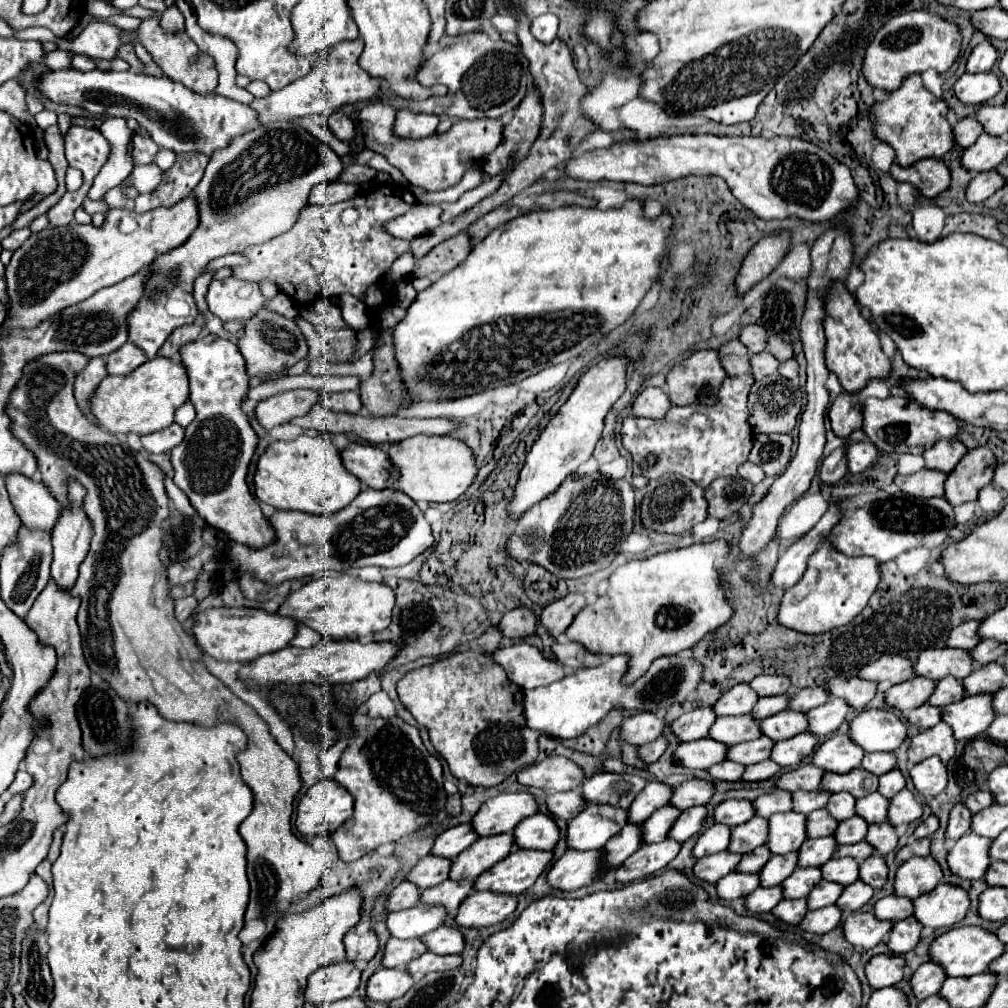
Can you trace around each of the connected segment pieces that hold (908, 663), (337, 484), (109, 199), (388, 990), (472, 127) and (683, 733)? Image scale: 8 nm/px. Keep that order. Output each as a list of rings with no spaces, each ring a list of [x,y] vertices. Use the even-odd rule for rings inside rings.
[[[882,656],[878,658],[876,662],[864,666],[860,670],[860,678],[866,678],[866,680],[876,680],[876,682],[882,682],[882,680],[888,680],[892,684],[900,684],[904,680],[910,680],[910,678],[916,678],[916,672],[912,670],[912,660],[908,660],[906,656]]]
[[[298,436],[292,442],[274,442],[260,456],[256,468],[256,498],[278,510],[334,514],[348,506],[360,492],[360,480],[342,466],[338,450],[328,440]]]
[[[120,186],[108,190],[108,192],[104,194],[104,202],[108,204],[108,208],[114,208],[114,206],[116,206],[116,208],[126,208],[126,198],[122,196]]]
[[[380,968],[370,980],[366,994],[370,1000],[380,1002],[392,1002],[400,996],[404,996],[414,984],[412,974],[406,968]]]
[[[368,104],[360,112],[360,126],[364,134],[364,144],[368,150],[380,152],[386,156],[386,160],[396,166],[404,178],[414,184],[422,186],[430,192],[438,192],[444,188],[450,188],[458,184],[466,172],[466,168],[472,168],[480,162],[482,156],[492,152],[500,140],[502,140],[502,122],[500,118],[484,118],[484,120],[458,120],[448,132],[444,134],[432,134],[420,140],[412,138],[398,138],[394,134],[394,118],[396,110],[386,104]]]
[[[694,708],[692,712],[686,712],[678,720],[674,720],[672,730],[682,742],[692,742],[706,738],[714,722],[716,722],[716,714],[712,712],[712,708]]]

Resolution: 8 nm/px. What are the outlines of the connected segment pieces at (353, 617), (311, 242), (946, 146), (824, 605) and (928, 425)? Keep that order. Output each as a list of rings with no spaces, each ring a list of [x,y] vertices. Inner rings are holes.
[[[346,573],[310,580],[292,592],[280,606],[280,616],[292,616],[298,624],[306,624],[330,640],[358,640],[388,628],[394,608],[394,592],[384,582],[364,582]]]
[[[384,184],[332,206],[308,204],[300,210],[296,224],[288,232],[272,238],[270,242],[246,248],[242,256],[248,258],[248,264],[234,266],[232,276],[256,284],[268,280],[298,306],[312,304],[324,296],[334,298],[346,290],[358,300],[364,300],[366,290],[374,286],[394,264],[394,260],[410,248],[408,240],[398,240],[386,234],[382,224],[404,214],[414,204],[414,194],[398,184],[396,188],[394,184]],[[346,208],[356,208],[360,214],[358,222],[352,226],[344,226],[340,222],[340,212]]]
[[[920,74],[908,76],[886,102],[876,102],[872,114],[876,116],[876,136],[894,148],[898,164],[904,168],[922,158],[942,158],[954,148],[952,128],[946,120],[948,106],[942,98],[936,98],[924,88]]]
[[[828,542],[820,546],[808,560],[804,576],[790,590],[784,592],[780,602],[778,622],[786,628],[804,634],[824,634],[852,622],[868,604],[868,598],[878,586],[878,560],[876,558],[848,558],[834,550]]]
[[[894,396],[886,398],[886,400],[866,398],[862,412],[864,412],[862,430],[866,432],[868,440],[874,446],[878,446],[882,452],[888,452],[888,454],[892,454],[892,452],[922,454],[924,450],[932,448],[938,440],[956,438],[956,434],[960,430],[958,420],[952,414],[930,410],[912,398],[894,398]]]

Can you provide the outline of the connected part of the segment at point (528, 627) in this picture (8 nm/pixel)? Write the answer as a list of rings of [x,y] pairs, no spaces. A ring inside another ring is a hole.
[[[528,608],[510,610],[498,624],[498,630],[504,638],[526,638],[536,630],[536,616]]]

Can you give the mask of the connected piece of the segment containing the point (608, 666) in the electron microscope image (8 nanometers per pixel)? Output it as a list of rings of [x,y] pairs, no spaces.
[[[684,650],[672,656],[672,666],[670,666],[670,656],[662,656],[660,660],[654,660],[650,670],[632,686],[622,684],[622,676],[628,668],[626,664],[628,664],[628,656],[622,654],[608,656],[600,666],[580,668],[550,686],[524,692],[524,718],[528,728],[560,740],[576,738],[582,732],[586,732],[586,728],[600,722],[612,708],[658,712],[668,708],[674,702],[692,698],[702,678],[702,666],[696,660],[692,660],[692,650]]]

